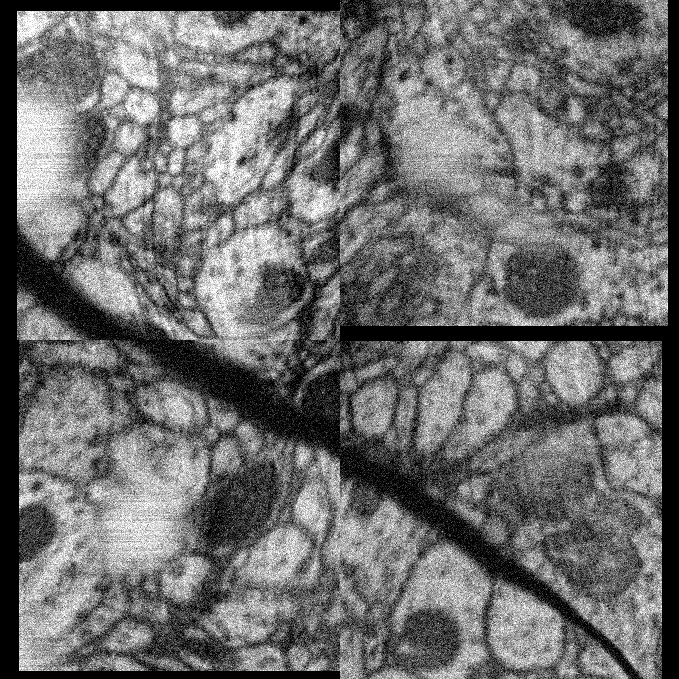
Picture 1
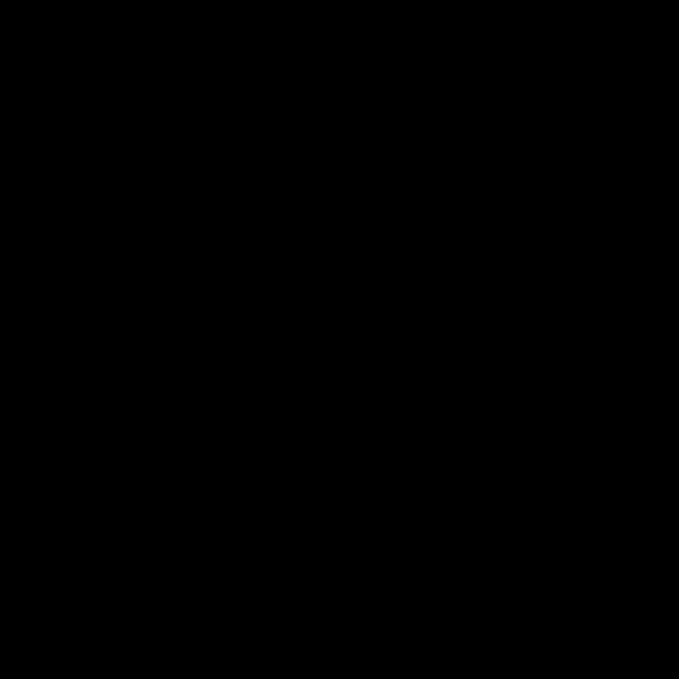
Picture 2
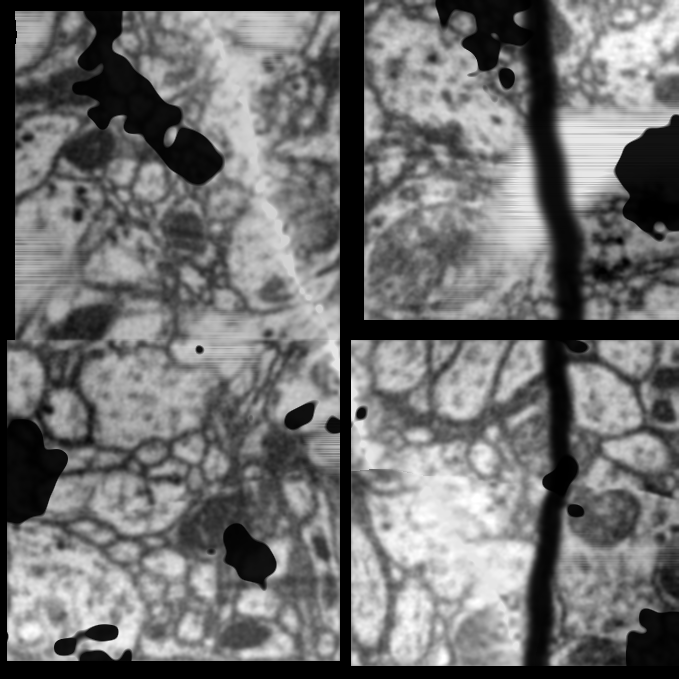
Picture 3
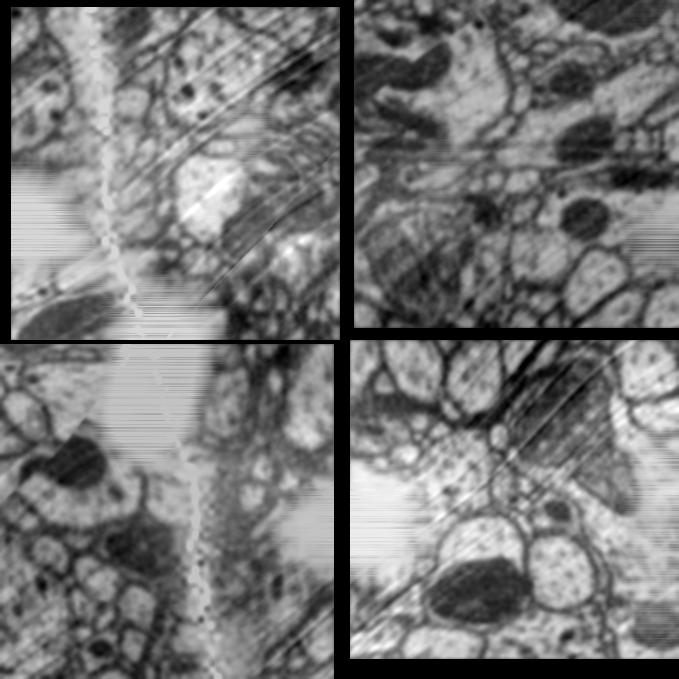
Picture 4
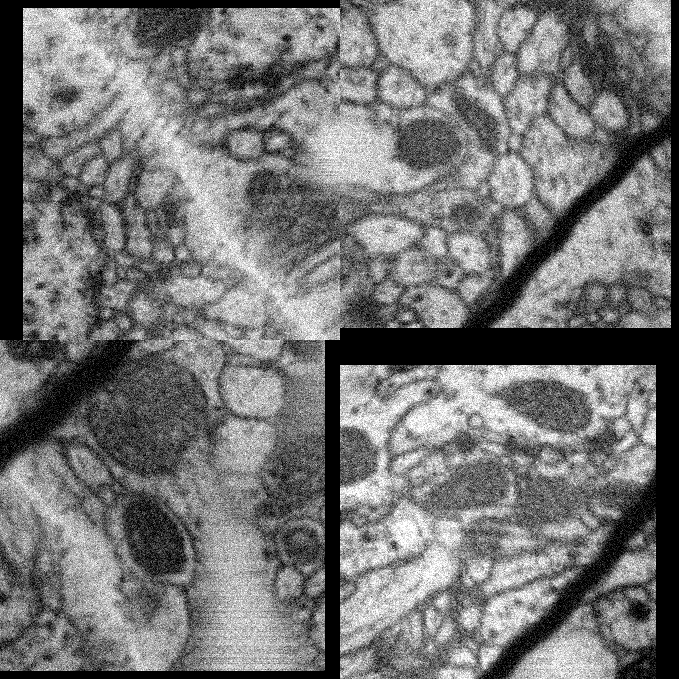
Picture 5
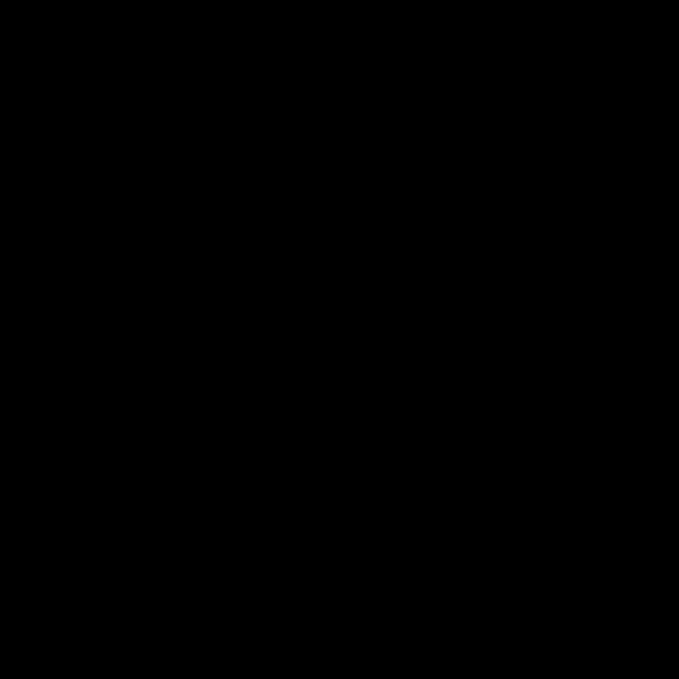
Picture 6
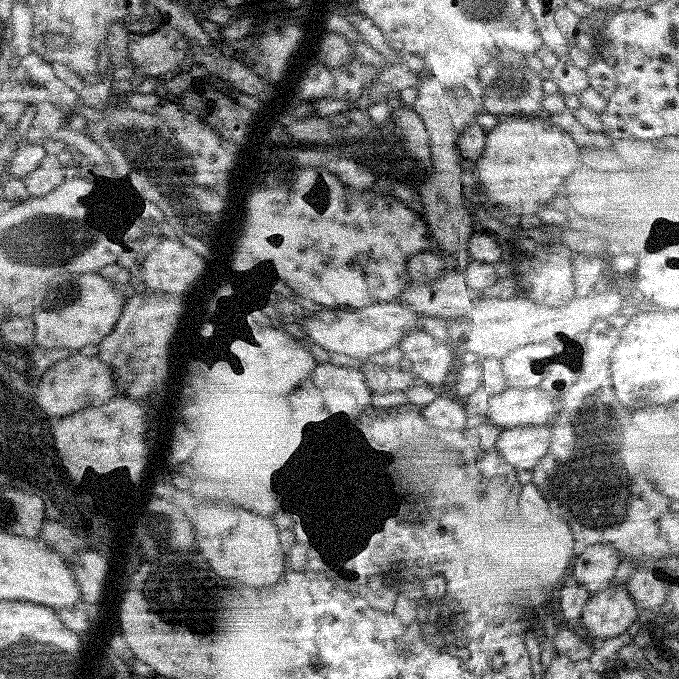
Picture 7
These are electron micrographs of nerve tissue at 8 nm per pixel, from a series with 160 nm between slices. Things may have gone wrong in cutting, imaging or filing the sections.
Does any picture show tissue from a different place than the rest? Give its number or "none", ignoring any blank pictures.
none

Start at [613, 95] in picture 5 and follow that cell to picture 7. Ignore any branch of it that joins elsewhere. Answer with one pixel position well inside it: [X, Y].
[446, 413]

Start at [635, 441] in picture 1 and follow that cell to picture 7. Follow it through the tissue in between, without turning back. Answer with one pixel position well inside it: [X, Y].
[79, 382]

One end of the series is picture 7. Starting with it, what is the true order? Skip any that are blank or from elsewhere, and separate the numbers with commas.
7, 5, 4, 3, 1

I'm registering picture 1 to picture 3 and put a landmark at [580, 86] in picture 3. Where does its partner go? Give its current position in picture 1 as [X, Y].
[656, 74]

